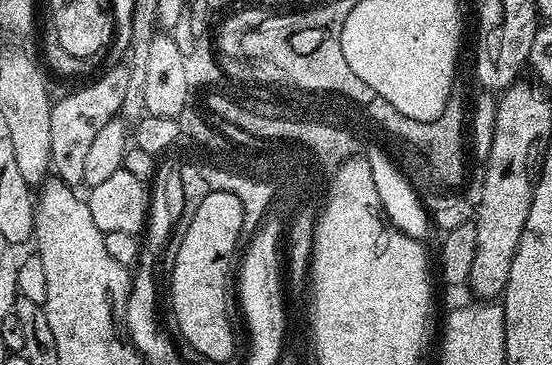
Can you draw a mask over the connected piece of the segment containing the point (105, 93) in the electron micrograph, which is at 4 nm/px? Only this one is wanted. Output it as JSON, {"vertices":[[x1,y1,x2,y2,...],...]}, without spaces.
{"vertices":[[110,67,107,70,99,81,94,81,59,101,57,98,51,104,51,166,57,180,65,185,82,185,88,150,96,140,96,134,103,129,104,123,115,120,120,114,129,75,122,67]]}

